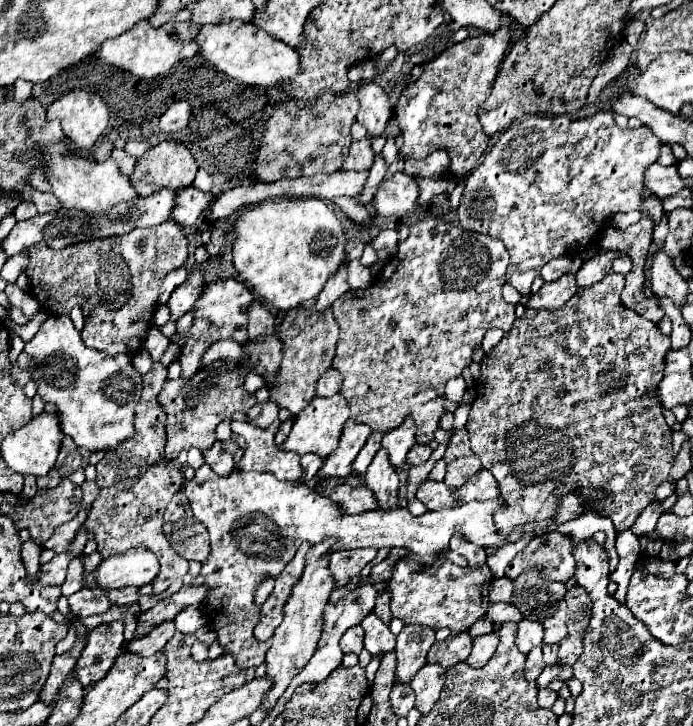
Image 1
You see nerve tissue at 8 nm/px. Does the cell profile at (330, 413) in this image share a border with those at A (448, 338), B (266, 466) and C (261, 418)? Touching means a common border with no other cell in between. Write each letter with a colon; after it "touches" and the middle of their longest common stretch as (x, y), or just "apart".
A: touches (347, 403)
B: touches (290, 450)
C: apart

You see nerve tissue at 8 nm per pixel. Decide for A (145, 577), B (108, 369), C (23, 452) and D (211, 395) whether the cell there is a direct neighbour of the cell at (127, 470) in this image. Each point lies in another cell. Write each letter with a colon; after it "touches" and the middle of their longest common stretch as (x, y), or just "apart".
A: touches (144, 548)
B: touches (134, 419)
C: apart
D: touches (165, 423)

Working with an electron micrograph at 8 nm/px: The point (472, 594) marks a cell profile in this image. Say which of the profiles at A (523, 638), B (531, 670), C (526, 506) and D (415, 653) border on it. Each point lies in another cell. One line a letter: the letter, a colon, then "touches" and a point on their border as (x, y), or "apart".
A: apart
B: apart
C: apart
D: touches (421, 625)

